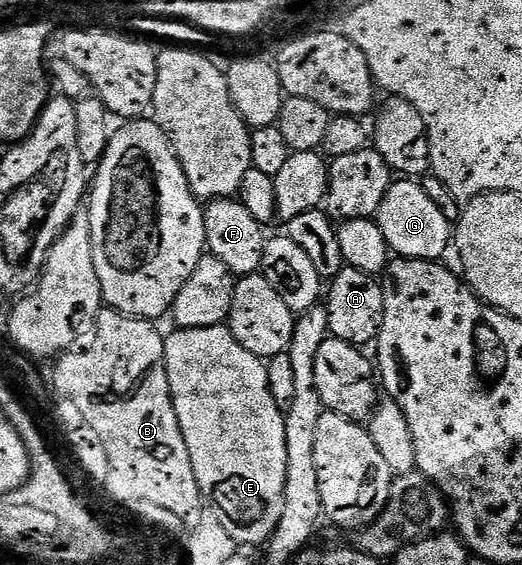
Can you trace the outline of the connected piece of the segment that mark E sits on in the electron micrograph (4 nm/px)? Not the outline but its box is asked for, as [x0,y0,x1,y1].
[163,326,287,548]

